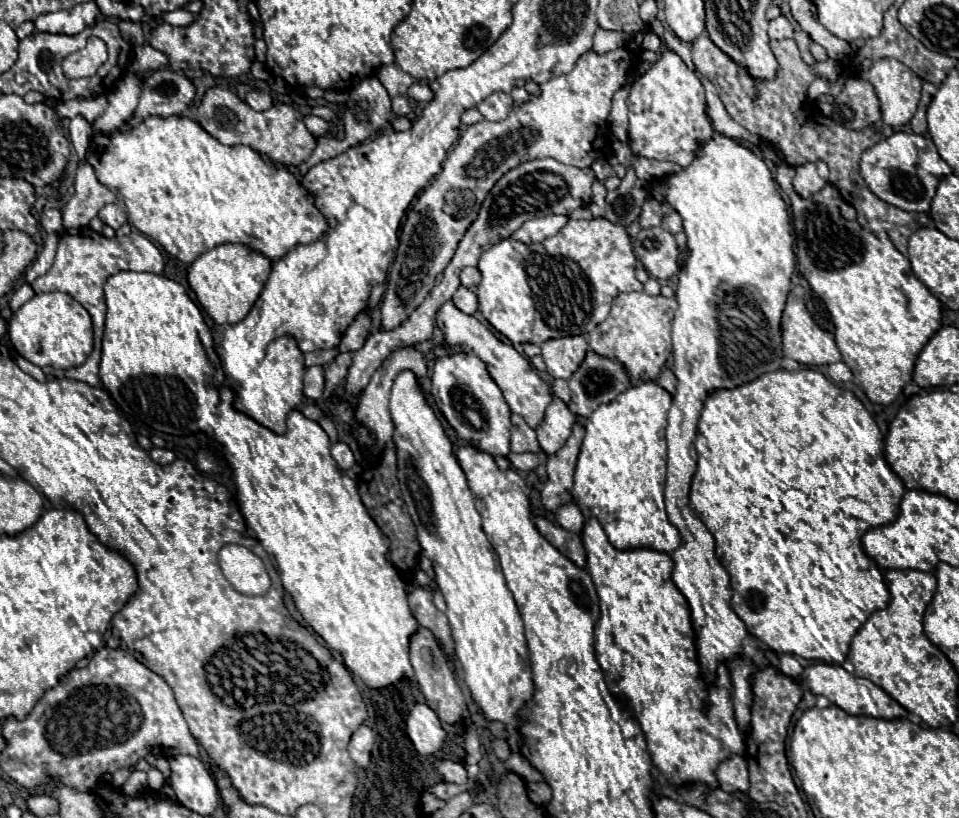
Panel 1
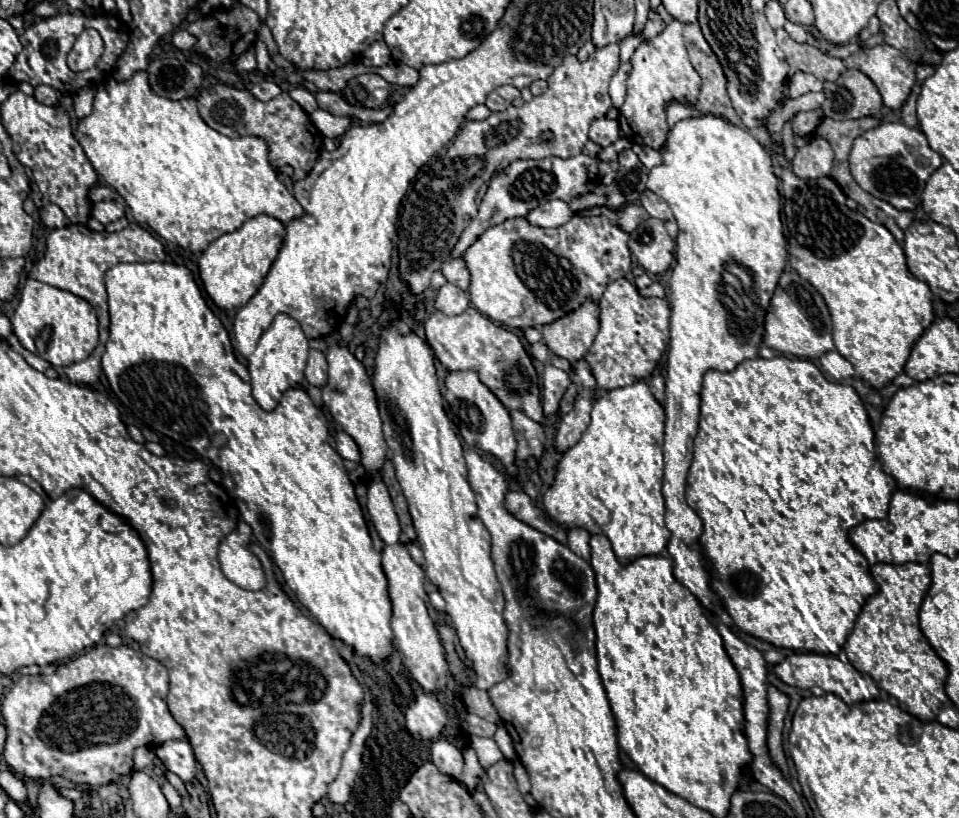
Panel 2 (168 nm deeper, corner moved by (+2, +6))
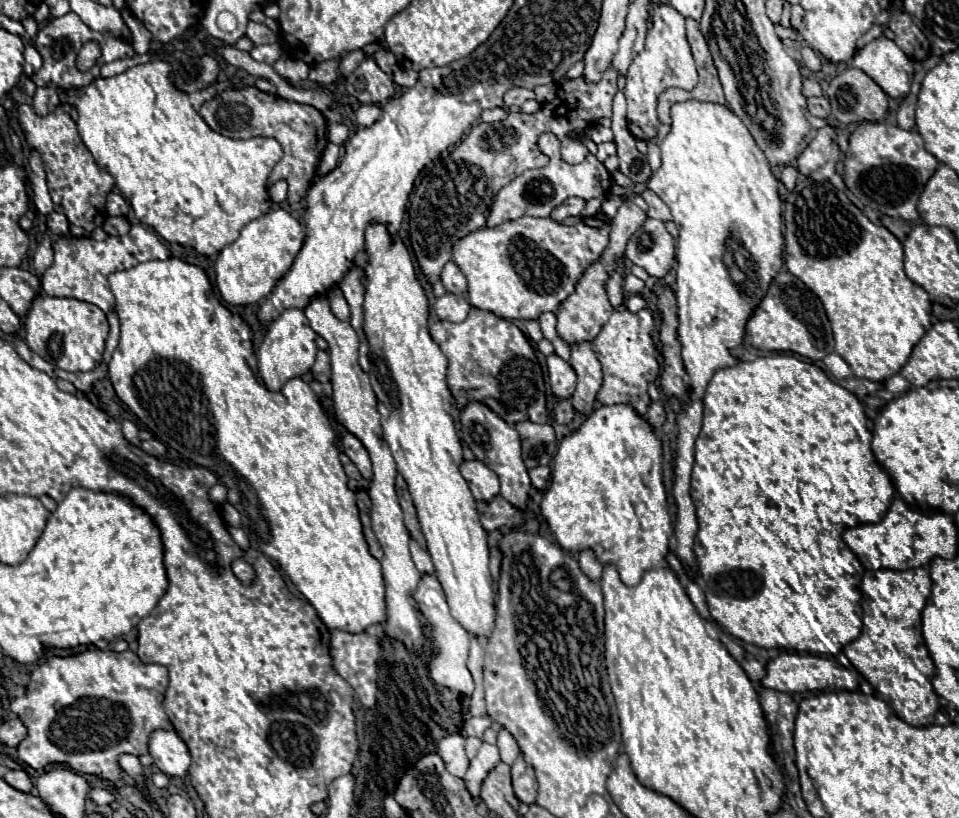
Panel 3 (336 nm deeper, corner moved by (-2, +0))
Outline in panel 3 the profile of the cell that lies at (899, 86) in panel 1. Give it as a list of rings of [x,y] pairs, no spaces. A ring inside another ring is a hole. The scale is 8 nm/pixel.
[[[884,36],[856,50],[852,66],[866,72],[894,100],[900,100],[910,92],[914,78],[912,60]]]

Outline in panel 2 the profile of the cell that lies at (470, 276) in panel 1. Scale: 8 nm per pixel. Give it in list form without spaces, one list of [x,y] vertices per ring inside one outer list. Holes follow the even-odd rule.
[[[450,258],[442,264],[442,274],[446,276],[446,280],[462,290],[468,290],[470,286],[470,272],[466,270],[466,264],[462,258]]]

